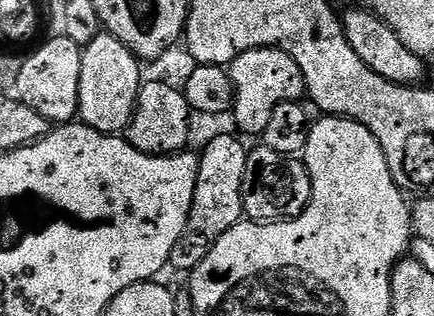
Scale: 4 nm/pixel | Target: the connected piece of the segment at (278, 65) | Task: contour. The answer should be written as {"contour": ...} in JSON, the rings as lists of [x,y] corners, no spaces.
{"contour":[[[256,48],[255,50],[247,50],[243,54],[239,54],[239,58],[235,58],[233,63],[227,68],[231,82],[233,83],[233,110],[231,119],[237,123],[236,131],[242,137],[249,136],[260,137],[267,130],[267,122],[271,119],[271,113],[275,111],[275,106],[283,106],[284,104],[296,104],[306,99],[305,91],[305,75],[303,70],[299,70],[299,62],[295,62],[295,58],[291,58],[291,54],[287,54],[282,48]]]}

